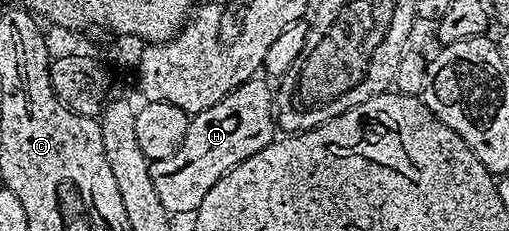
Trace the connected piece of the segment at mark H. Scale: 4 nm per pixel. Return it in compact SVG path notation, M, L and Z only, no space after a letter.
M255 76L238 86L220 104L212 104L204 112L193 115L190 127L184 136L184 144L171 158L151 162L150 175L156 187L156 196L164 204L166 213L188 213L193 215L198 205L208 196L208 188L216 184L236 164L248 160L260 148L275 141L276 110L274 114L274 94L262 76Z

